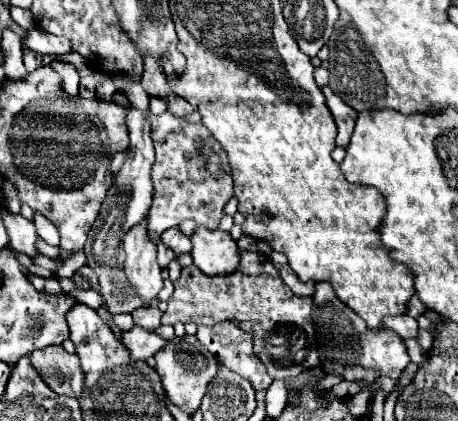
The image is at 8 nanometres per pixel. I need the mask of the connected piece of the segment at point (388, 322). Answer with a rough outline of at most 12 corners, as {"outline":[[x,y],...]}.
{"outline":[[409,315],[385,319],[403,341],[417,339],[417,321]]}

